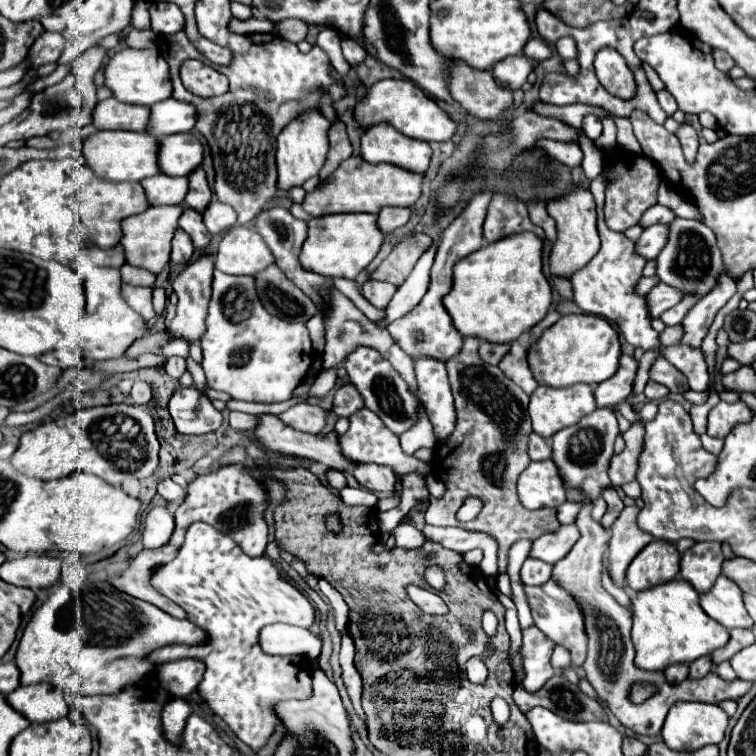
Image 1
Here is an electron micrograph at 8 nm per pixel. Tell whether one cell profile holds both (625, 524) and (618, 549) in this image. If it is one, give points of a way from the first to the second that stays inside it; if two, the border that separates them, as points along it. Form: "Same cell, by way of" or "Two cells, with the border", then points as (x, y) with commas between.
Same cell, by way of (618, 537)

